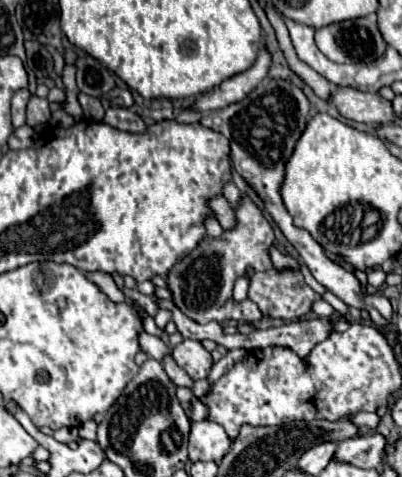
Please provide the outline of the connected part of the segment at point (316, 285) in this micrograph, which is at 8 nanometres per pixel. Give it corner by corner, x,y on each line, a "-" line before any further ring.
299,259
299,264
301,264
301,272
302,275
304,277
305,282
313,289
315,290
315,292
319,293
319,294
324,294
327,290
324,286
322,286
319,282
317,282
317,280
315,280
315,278
313,277
313,275
311,274
311,272
309,271
308,268
306,268
307,266
305,266
304,262
302,262

